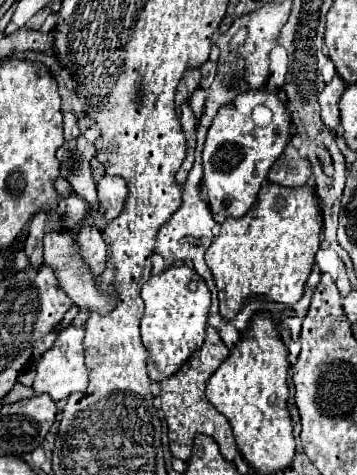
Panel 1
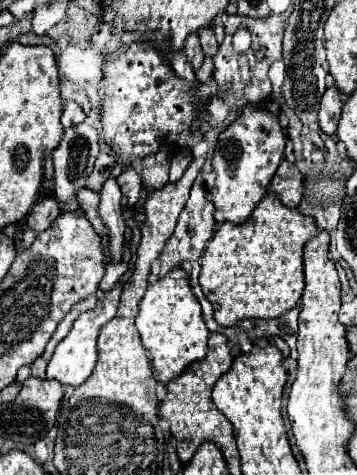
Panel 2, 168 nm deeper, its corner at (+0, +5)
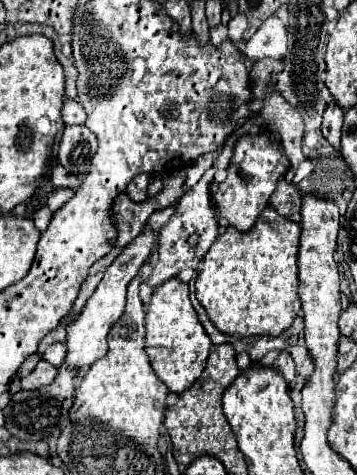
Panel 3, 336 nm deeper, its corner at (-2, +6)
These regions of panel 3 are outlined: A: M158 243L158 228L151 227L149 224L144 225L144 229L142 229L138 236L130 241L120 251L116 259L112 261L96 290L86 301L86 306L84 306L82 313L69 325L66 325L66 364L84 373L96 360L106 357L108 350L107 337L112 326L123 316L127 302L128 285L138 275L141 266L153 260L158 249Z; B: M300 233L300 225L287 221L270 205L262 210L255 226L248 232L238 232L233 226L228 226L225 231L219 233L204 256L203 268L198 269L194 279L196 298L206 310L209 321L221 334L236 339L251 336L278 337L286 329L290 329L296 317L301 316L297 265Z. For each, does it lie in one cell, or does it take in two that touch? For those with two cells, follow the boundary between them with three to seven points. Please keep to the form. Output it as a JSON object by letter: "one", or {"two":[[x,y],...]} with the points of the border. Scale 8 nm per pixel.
{"A":"one","B":"one"}

